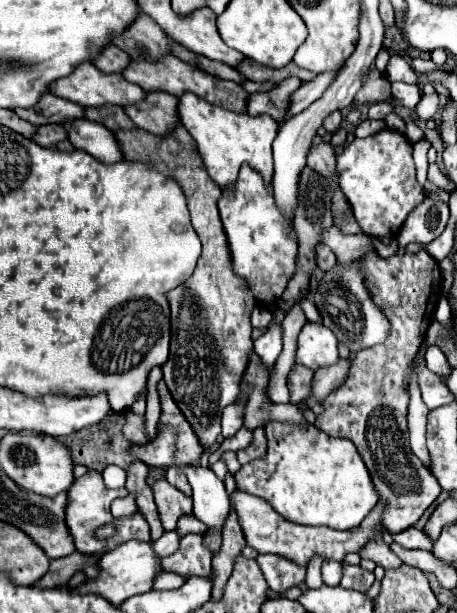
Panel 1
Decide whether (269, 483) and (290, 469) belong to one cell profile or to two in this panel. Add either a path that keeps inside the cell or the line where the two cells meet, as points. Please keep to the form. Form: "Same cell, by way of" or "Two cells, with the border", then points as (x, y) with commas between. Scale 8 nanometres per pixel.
Same cell, by way of (277, 478)

